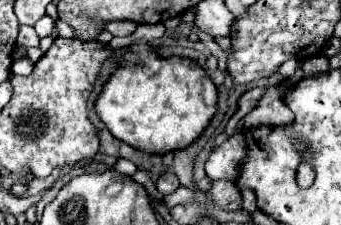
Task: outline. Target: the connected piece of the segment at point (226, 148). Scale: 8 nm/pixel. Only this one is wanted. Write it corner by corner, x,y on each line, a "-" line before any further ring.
233,134
221,146
217,146
207,158
205,170
211,180
237,178
237,164
245,156
245,142
241,134

